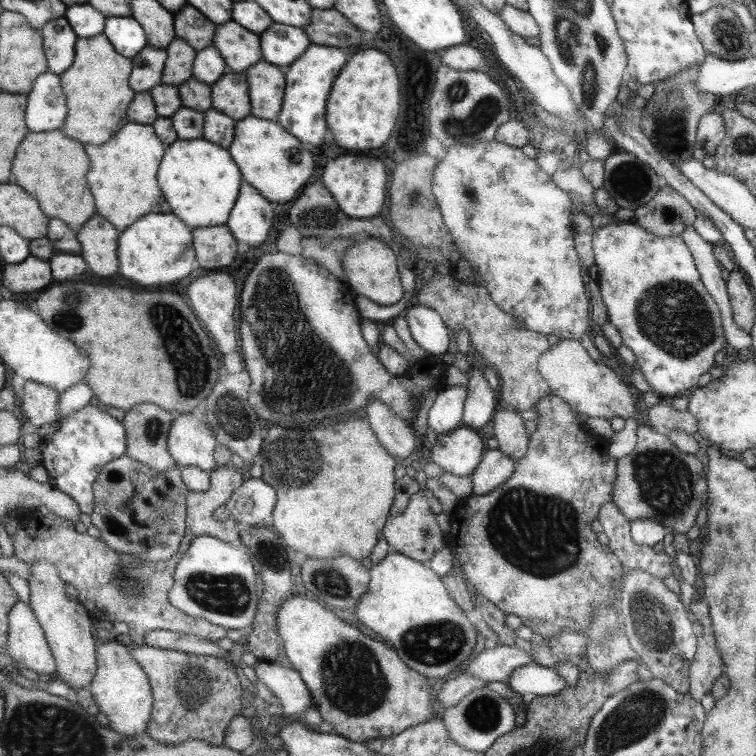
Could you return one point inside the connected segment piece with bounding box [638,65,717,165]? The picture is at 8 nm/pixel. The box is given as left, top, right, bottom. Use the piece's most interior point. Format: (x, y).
(669, 120)

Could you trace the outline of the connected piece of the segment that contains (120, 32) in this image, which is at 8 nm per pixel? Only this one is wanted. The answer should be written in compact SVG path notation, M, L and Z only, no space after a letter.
M107 17L103 35L113 44L114 50L132 59L148 44L141 24L131 17Z

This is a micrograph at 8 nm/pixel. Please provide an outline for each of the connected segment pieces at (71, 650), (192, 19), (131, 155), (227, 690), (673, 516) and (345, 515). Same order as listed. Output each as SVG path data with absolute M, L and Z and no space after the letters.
M47 559L36 560L31 568L31 577L28 579L31 589L30 605L33 607L39 622L42 623L46 630L47 640L50 642L53 654L58 662L58 672L56 677L61 679L70 687L87 687L89 682L93 680L93 676L97 670L97 640L92 637L92 626L94 625L94 618L88 614L85 607L76 599L71 600L69 595L65 593L66 584L59 579L59 570L54 562Z
M189 3L182 6L174 15L174 34L177 38L190 43L196 51L212 46L212 38L216 32L216 26L208 22Z
M128 122L109 141L99 146L86 145L85 148L91 158L91 174L87 174L86 179L91 184L91 192L95 190L95 210L99 210L107 222L115 222L119 230L125 230L143 214L169 212L169 206L155 182L165 148L152 125Z
M141 645L130 648L135 662L145 671L150 681L150 691L154 694L154 708L151 709L150 723L147 725L146 733L161 744L181 744L189 739L204 740L213 746L223 745L226 736L226 729L233 720L235 714L239 714L241 704L241 686L237 676L233 674L232 666L227 666L217 657L183 653L178 650L161 650L159 647Z
M639 423L636 428L635 447L616 460L617 478L611 500L630 522L648 518L657 521L665 530L686 533L705 504L705 492L708 492L703 480L705 464L701 464L696 455L679 451L666 436L657 434L646 423Z
M362 413L353 414L353 416L339 417L329 422L323 421L319 424L323 426L315 426L311 430L289 430L287 426L273 425L264 432L263 435L263 446L259 452L261 456L263 476L260 479L263 482L270 484L272 487L275 486L275 490L279 490L279 474L281 474L281 500L274 509L274 514L271 518L269 527L275 530L278 534L281 534L283 538L283 544L291 546L293 550L299 550L303 552L305 556L311 558L333 558L339 555L347 555L355 560L361 560L371 554L375 546L375 536L377 532L385 525L387 520L387 510L389 510L389 504L393 502L393 468L395 468L395 462L397 461L393 455L386 452L385 448L378 442L377 436L373 436L374 432L370 426L370 423L366 421L366 417Z

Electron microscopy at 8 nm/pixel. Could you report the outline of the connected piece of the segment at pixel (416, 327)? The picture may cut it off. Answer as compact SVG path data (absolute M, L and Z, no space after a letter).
M417 305L407 308L403 315L412 339L431 356L447 353L452 333L441 317L430 308Z

